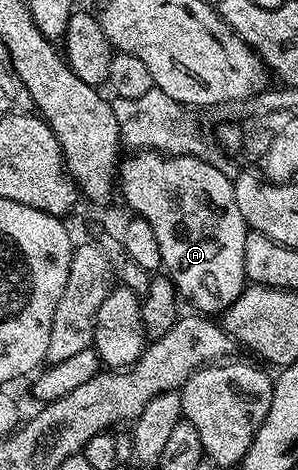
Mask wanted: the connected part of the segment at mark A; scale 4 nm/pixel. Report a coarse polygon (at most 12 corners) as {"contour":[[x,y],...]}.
{"contour":[[129,154],[118,191],[205,316],[246,286],[233,180],[189,155]]}

